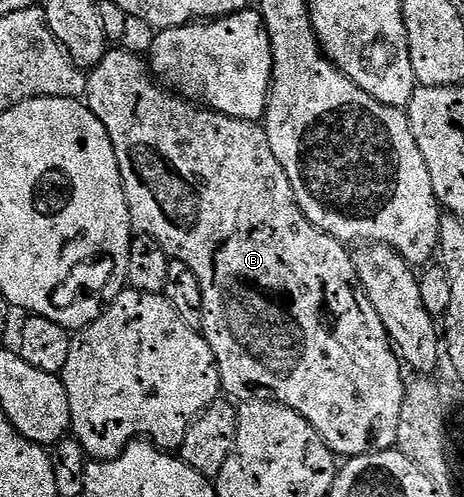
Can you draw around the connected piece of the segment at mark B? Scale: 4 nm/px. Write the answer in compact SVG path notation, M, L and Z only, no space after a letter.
M123 47L109 48L104 58L97 65L91 66L86 77L86 104L88 110L106 129L106 135L114 147L120 172L120 185L124 188L125 201L128 204L128 220L131 228L141 229L139 232L149 242L155 243L163 254L171 260L184 263L200 285L198 309L202 316L199 318L198 325L202 330L202 335L208 340L208 346L212 349L216 360L219 388L221 390L224 388L230 396L237 397L237 402L240 403L277 401L278 404L285 405L287 409L293 409L295 413L302 415L302 419L306 419L306 423L310 423L310 427L314 427L314 431L337 458L347 459L369 452L368 440L372 437L372 428L375 427L376 420L387 411L388 404L395 397L395 401L397 400L401 392L400 369L402 370L402 365L396 354L392 352L388 338L383 336L381 330L373 324L362 304L361 294L354 284L349 250L344 250L347 248L341 242L335 241L333 237L326 235L318 227L314 227L302 215L296 201L292 198L292 188L278 159L274 159L274 155L268 150L263 128L255 121L243 121L230 115L213 113L211 109L185 101L183 97L177 97L175 93L157 84L147 64L137 54L130 53Z

